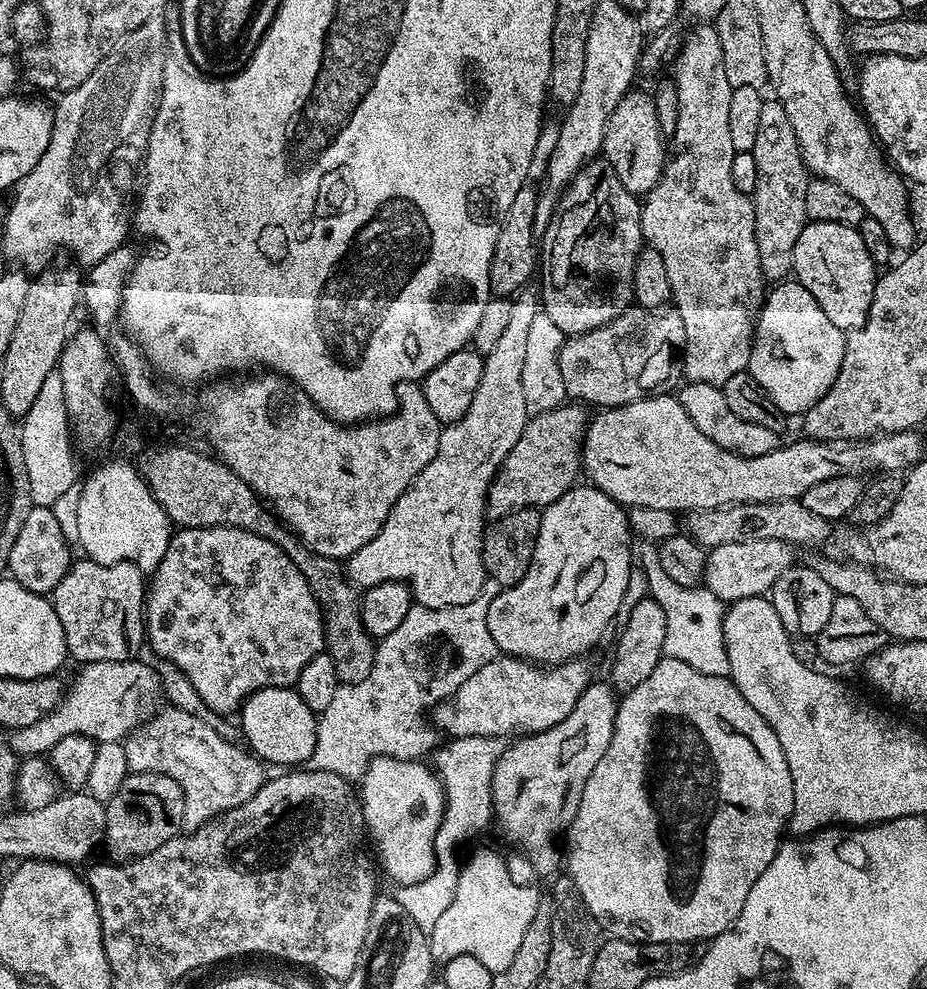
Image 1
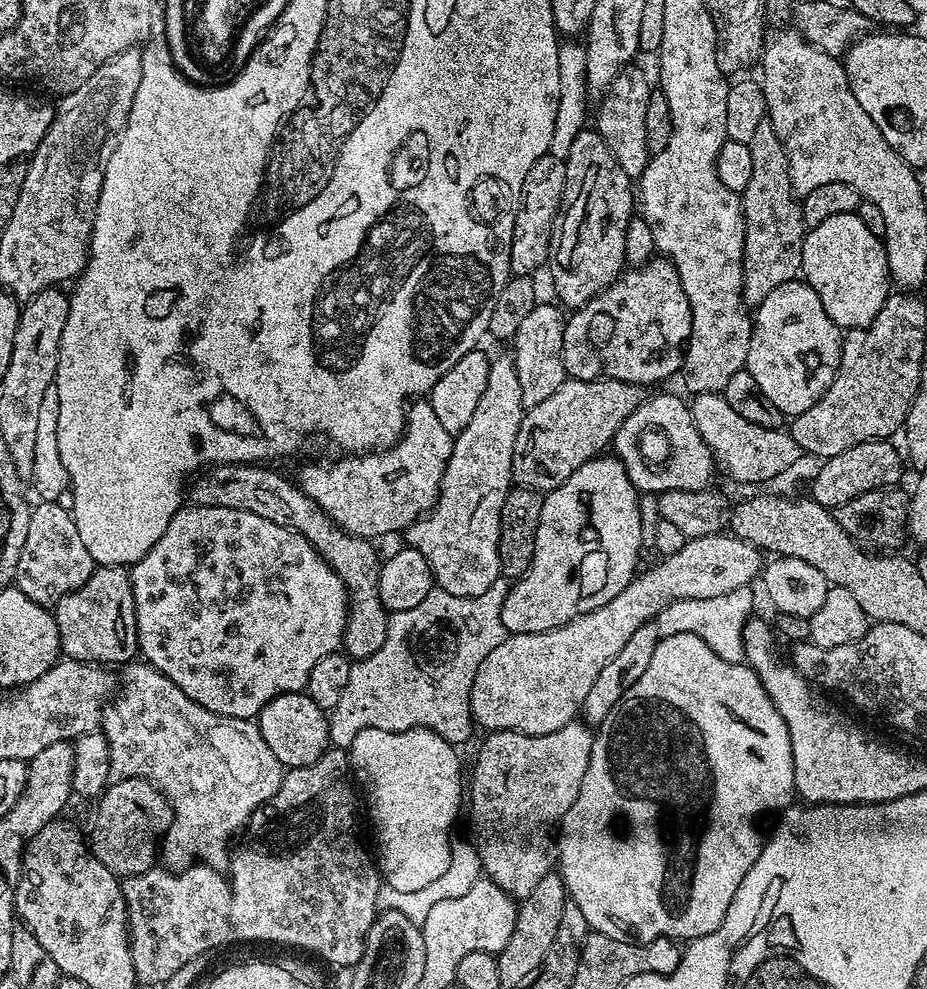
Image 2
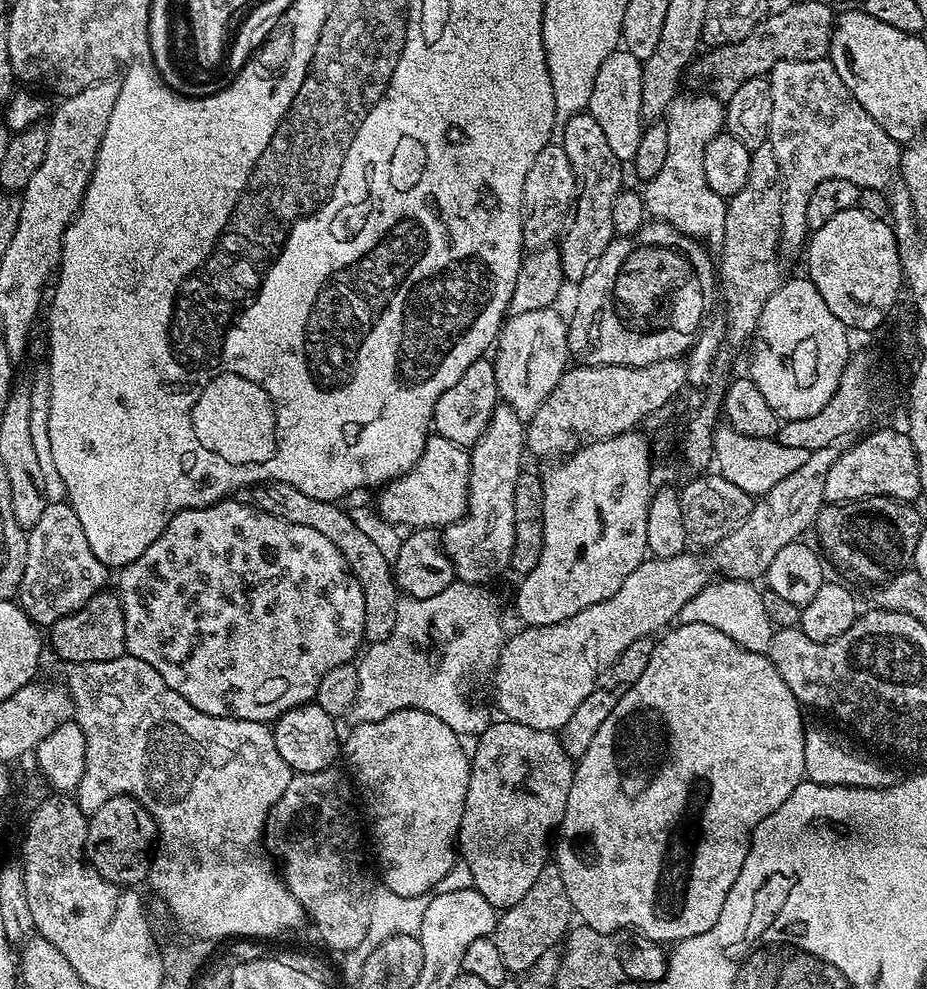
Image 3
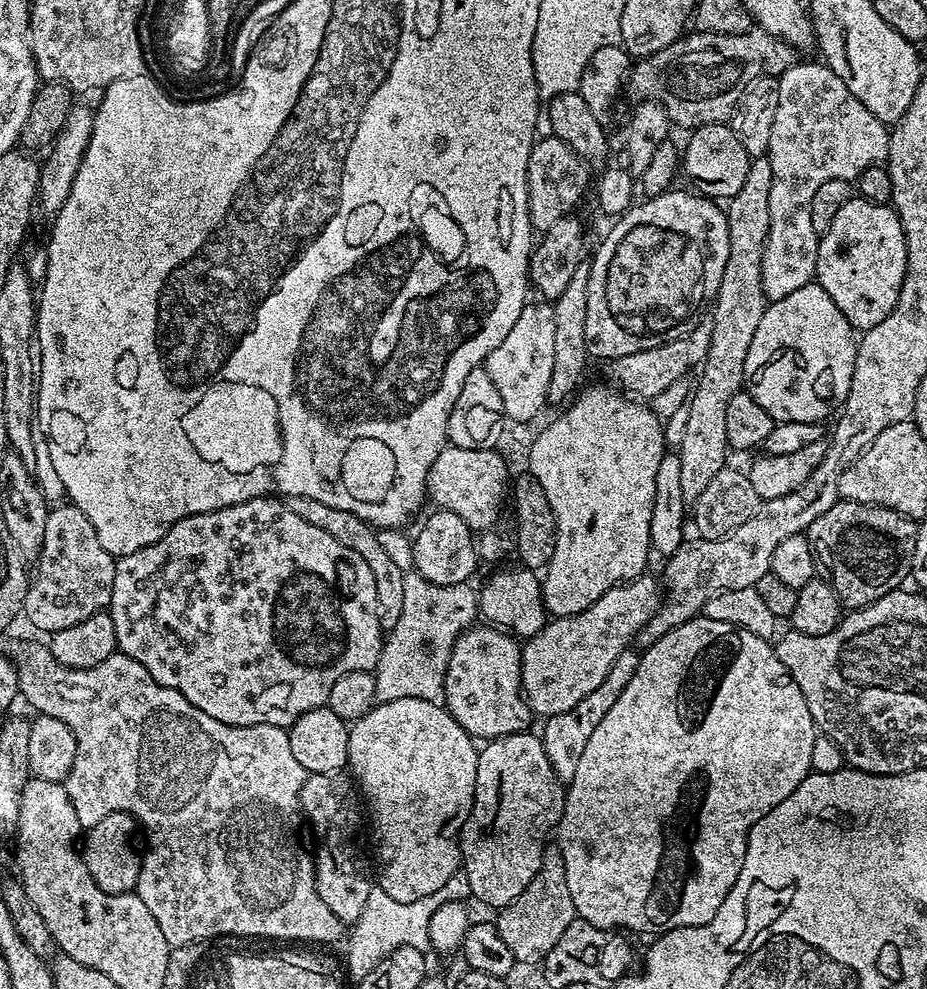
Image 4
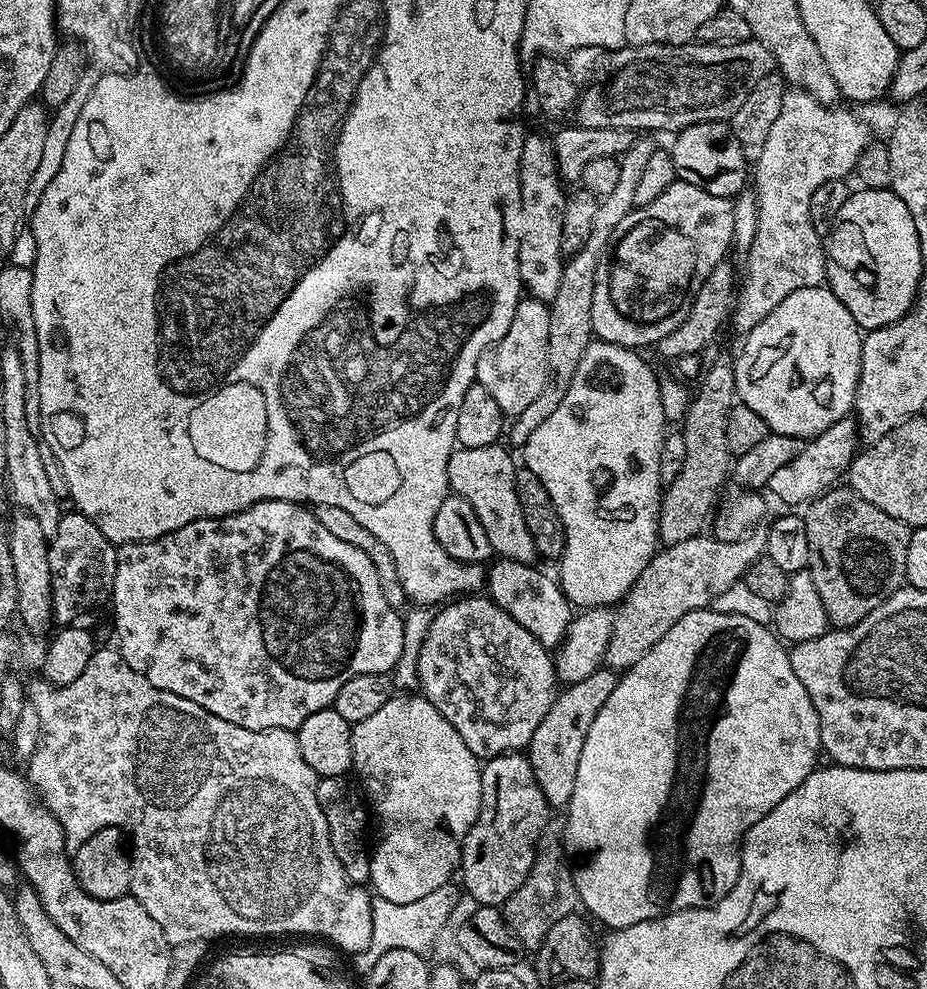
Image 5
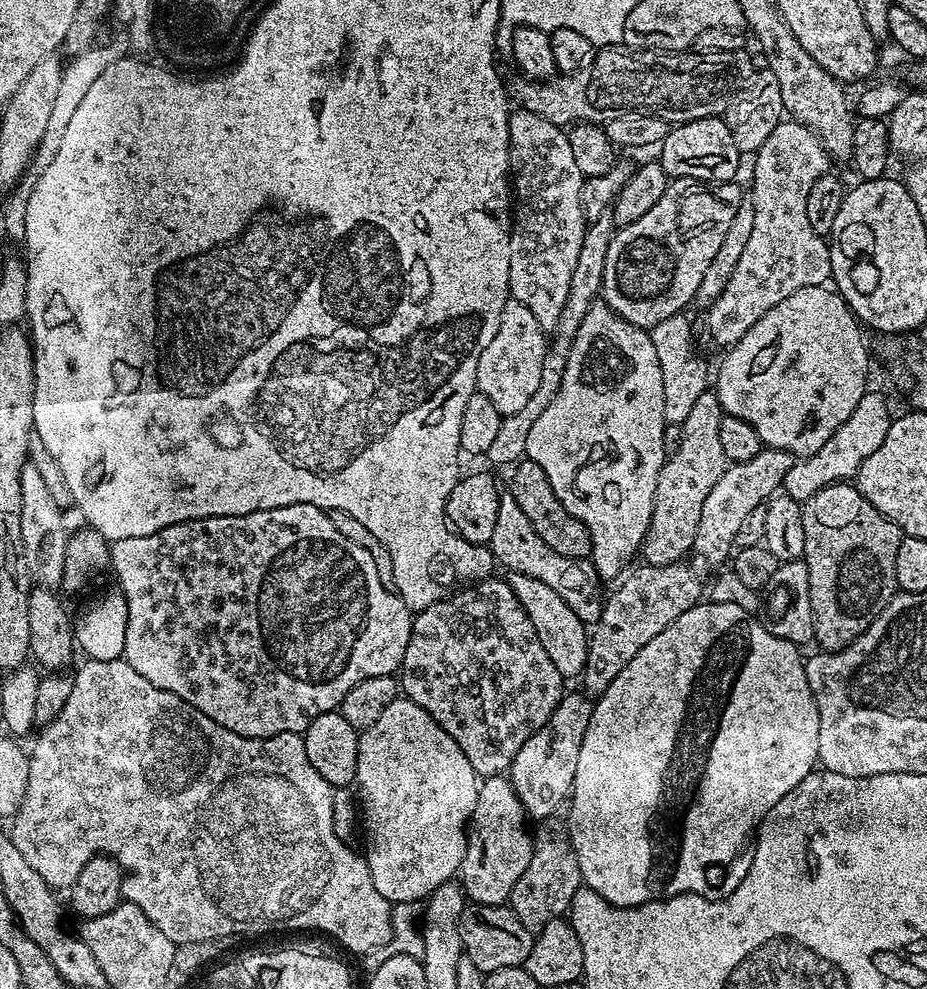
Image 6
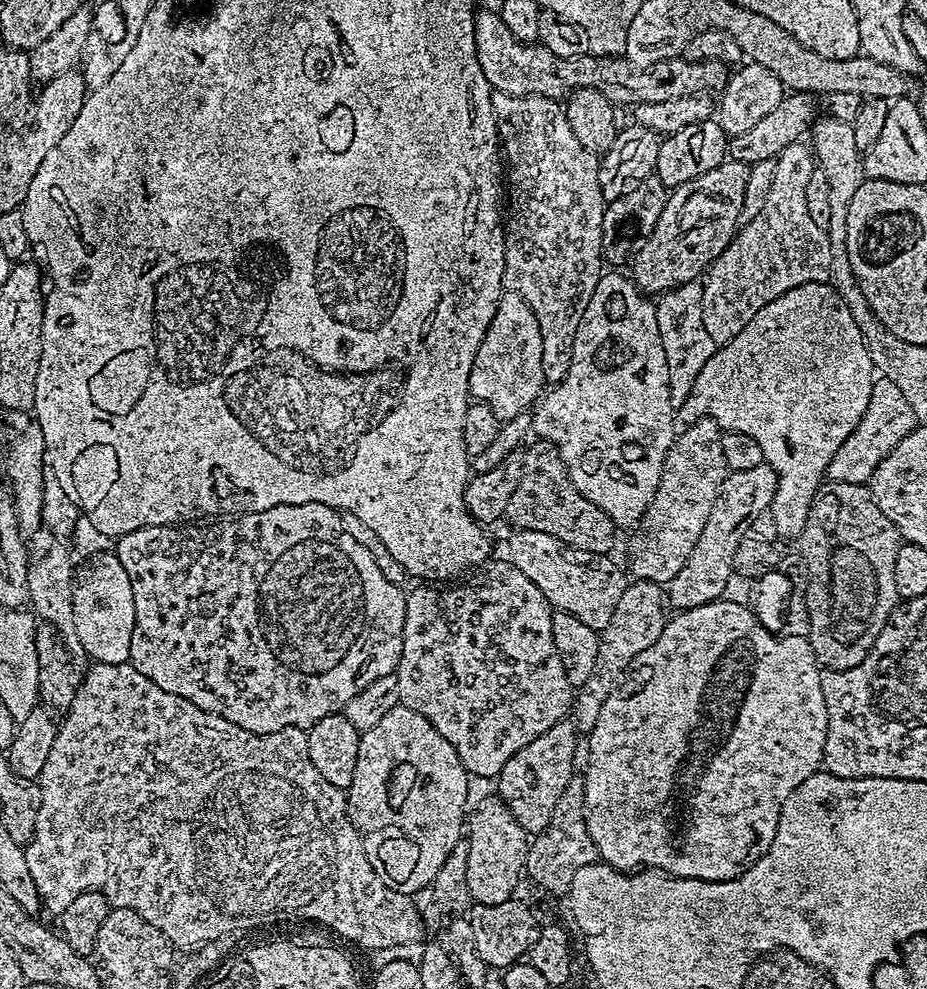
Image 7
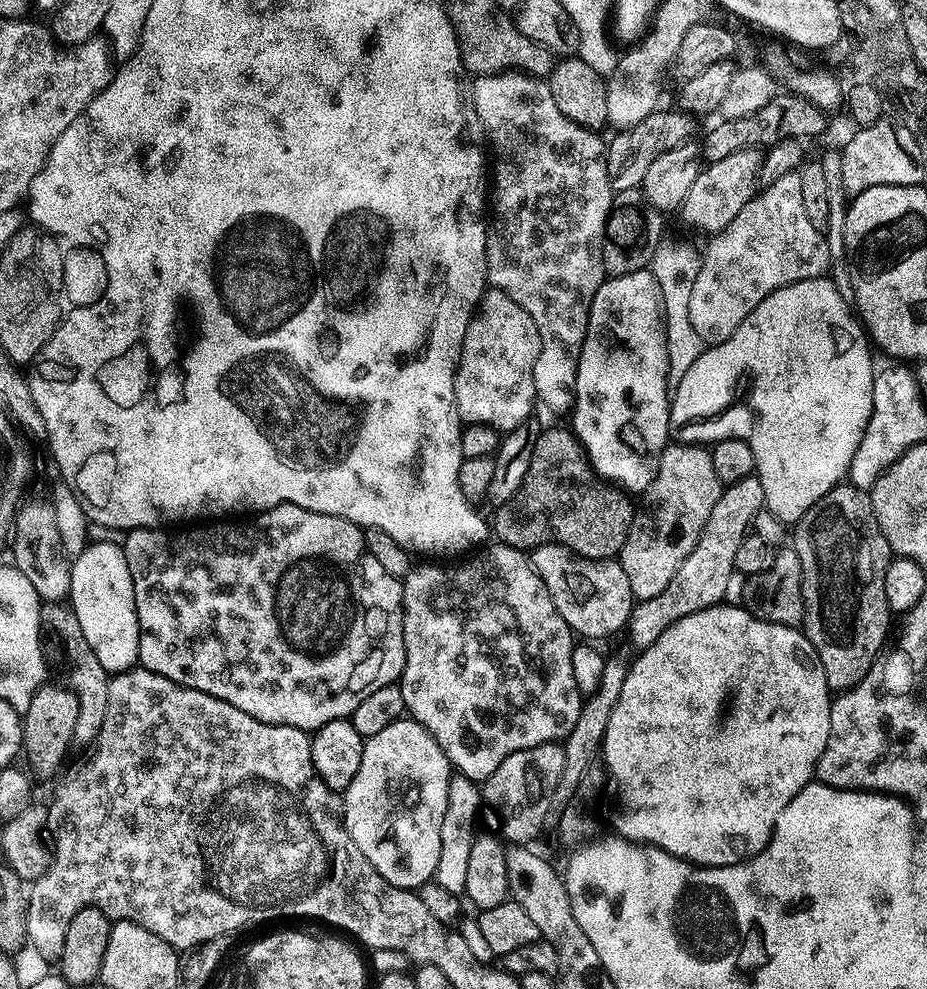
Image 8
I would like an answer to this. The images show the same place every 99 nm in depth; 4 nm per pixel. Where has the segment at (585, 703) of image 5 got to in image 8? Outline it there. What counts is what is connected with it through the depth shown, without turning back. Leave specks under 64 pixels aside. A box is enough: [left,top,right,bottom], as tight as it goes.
[482,743,566,846]

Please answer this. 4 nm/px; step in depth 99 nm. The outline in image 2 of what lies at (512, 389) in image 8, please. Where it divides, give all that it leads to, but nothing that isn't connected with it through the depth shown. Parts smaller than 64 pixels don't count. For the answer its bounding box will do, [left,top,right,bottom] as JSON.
[510,303,566,409]

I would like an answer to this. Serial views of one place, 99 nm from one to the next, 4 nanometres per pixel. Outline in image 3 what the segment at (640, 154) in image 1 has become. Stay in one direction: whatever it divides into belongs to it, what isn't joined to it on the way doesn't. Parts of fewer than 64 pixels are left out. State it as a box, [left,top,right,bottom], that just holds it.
[586,50,643,162]

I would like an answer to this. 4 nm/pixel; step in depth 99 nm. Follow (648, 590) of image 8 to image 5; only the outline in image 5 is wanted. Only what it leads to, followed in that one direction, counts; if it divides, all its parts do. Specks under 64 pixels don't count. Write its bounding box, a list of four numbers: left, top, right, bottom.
[660,363,737,545]

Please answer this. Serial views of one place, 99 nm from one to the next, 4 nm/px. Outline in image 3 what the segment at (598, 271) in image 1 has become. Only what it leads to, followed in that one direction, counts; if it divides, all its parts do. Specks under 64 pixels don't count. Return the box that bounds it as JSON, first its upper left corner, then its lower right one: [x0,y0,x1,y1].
[558,111,625,282]

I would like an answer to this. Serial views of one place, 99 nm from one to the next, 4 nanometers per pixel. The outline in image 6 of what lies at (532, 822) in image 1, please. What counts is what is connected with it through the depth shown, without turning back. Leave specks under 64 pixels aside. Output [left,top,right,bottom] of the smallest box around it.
[459,775,532,904]

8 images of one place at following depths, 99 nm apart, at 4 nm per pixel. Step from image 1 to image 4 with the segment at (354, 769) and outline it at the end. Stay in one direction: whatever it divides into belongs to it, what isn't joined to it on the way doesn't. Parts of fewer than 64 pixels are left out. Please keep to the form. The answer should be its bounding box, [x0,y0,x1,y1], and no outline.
[374,570,478,703]

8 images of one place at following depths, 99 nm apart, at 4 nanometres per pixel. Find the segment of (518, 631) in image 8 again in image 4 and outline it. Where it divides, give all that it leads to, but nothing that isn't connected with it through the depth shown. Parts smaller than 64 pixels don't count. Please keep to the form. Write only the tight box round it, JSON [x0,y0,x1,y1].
[444,622,534,742]

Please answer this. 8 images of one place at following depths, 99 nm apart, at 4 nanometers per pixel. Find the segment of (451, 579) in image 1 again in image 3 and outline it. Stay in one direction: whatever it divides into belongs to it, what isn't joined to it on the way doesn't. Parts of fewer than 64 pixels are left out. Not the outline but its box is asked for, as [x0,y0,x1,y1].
[442,402,526,586]

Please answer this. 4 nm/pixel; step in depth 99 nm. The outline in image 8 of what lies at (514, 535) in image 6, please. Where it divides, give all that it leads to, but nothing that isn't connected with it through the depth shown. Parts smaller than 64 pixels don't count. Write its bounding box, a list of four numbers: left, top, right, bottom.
[530,544,634,642]

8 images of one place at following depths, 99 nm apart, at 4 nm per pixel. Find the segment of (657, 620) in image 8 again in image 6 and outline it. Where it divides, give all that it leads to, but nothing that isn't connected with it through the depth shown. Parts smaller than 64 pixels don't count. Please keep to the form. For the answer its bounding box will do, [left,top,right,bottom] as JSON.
[694,446,793,569]

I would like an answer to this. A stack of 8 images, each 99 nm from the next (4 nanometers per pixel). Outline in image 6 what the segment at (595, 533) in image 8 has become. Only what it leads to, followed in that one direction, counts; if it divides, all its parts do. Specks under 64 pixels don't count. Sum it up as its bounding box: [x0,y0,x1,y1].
[510,459,592,560]

